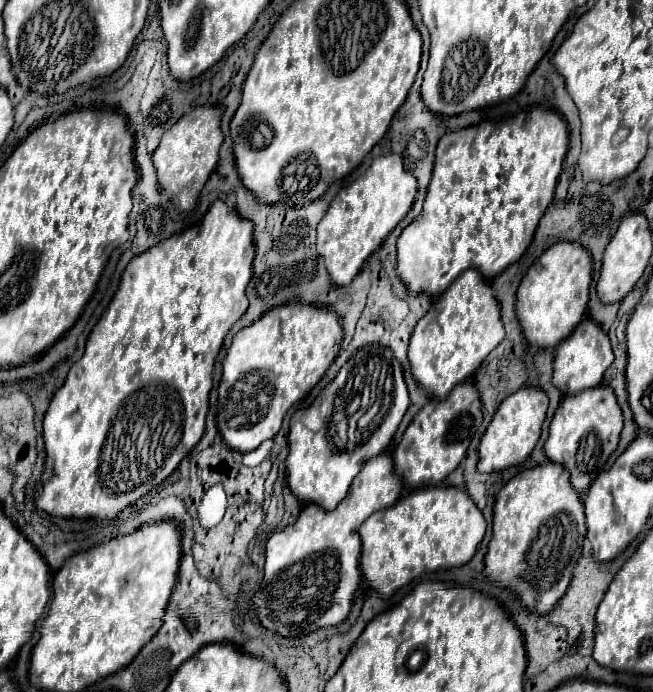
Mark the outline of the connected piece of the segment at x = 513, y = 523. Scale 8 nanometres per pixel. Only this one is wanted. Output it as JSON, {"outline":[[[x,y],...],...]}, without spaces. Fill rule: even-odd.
{"outline":[[[551,461],[533,469],[525,469],[509,479],[497,493],[493,509],[493,539],[489,541],[489,551],[485,555],[485,575],[519,595],[527,609],[535,609],[537,613],[545,615],[555,607],[559,597],[563,597],[571,581],[573,567],[581,555],[585,533],[583,503],[579,493],[569,483],[567,469]]]}

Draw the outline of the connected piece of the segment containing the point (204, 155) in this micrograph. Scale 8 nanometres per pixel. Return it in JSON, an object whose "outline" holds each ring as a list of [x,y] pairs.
{"outline":[[[209,105],[195,107],[163,133],[163,139],[153,153],[159,185],[163,187],[163,191],[167,191],[177,211],[191,211],[195,207],[199,191],[203,189],[205,181],[209,179],[211,171],[217,165],[219,147],[223,143],[221,115],[223,115],[221,107],[209,107]]]}

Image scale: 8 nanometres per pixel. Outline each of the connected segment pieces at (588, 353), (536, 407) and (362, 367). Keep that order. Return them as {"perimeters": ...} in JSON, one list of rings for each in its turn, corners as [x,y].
{"perimeters":[[[[585,319],[579,323],[579,327],[557,345],[555,349],[555,371],[553,371],[553,385],[561,389],[565,395],[575,395],[579,391],[597,387],[603,379],[605,369],[613,363],[613,351],[609,345],[607,333],[593,321]]],[[[521,387],[519,391],[505,397],[501,401],[497,413],[493,415],[491,425],[487,427],[485,435],[481,437],[477,469],[481,473],[491,473],[491,471],[501,471],[501,469],[523,463],[531,455],[533,447],[539,441],[541,425],[545,421],[545,413],[547,413],[547,405],[549,405],[547,393],[539,387]]],[[[371,345],[357,351],[319,393],[317,401],[291,417],[287,483],[305,503],[335,509],[347,495],[353,477],[363,463],[387,449],[405,411],[409,395],[403,369],[387,347]]]]}

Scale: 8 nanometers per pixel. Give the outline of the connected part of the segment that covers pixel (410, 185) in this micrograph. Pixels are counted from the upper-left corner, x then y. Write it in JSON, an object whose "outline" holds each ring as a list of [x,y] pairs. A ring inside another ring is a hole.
{"outline":[[[397,155],[377,157],[359,179],[335,195],[317,227],[317,251],[325,259],[325,267],[335,285],[349,285],[353,281],[365,259],[381,247],[393,227],[407,215],[415,195],[417,179],[403,169]]]}

